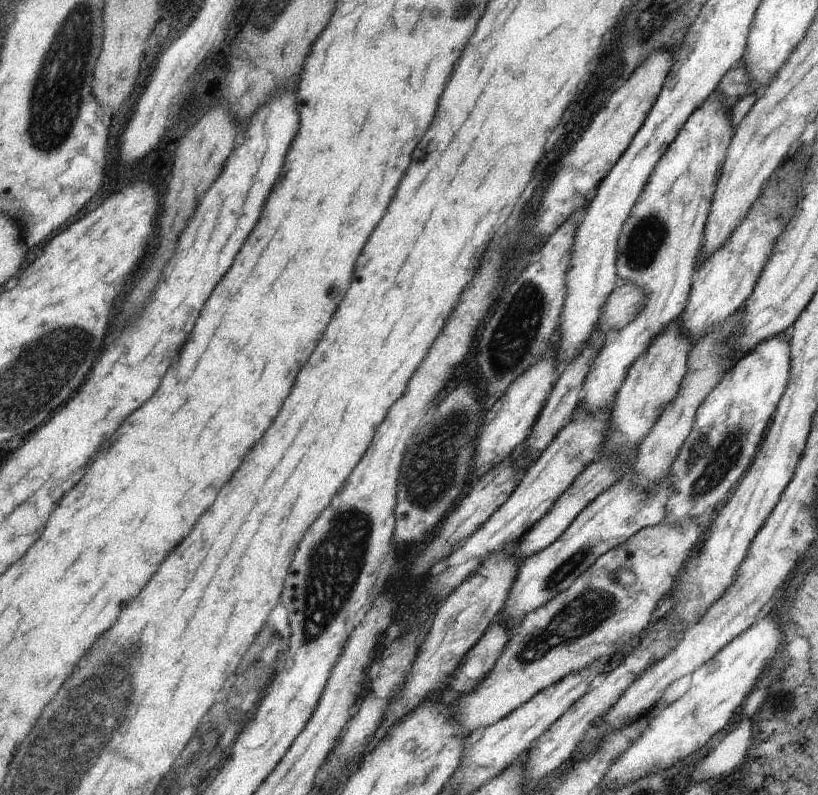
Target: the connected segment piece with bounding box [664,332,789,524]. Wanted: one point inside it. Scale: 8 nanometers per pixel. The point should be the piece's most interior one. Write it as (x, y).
(731, 421)

